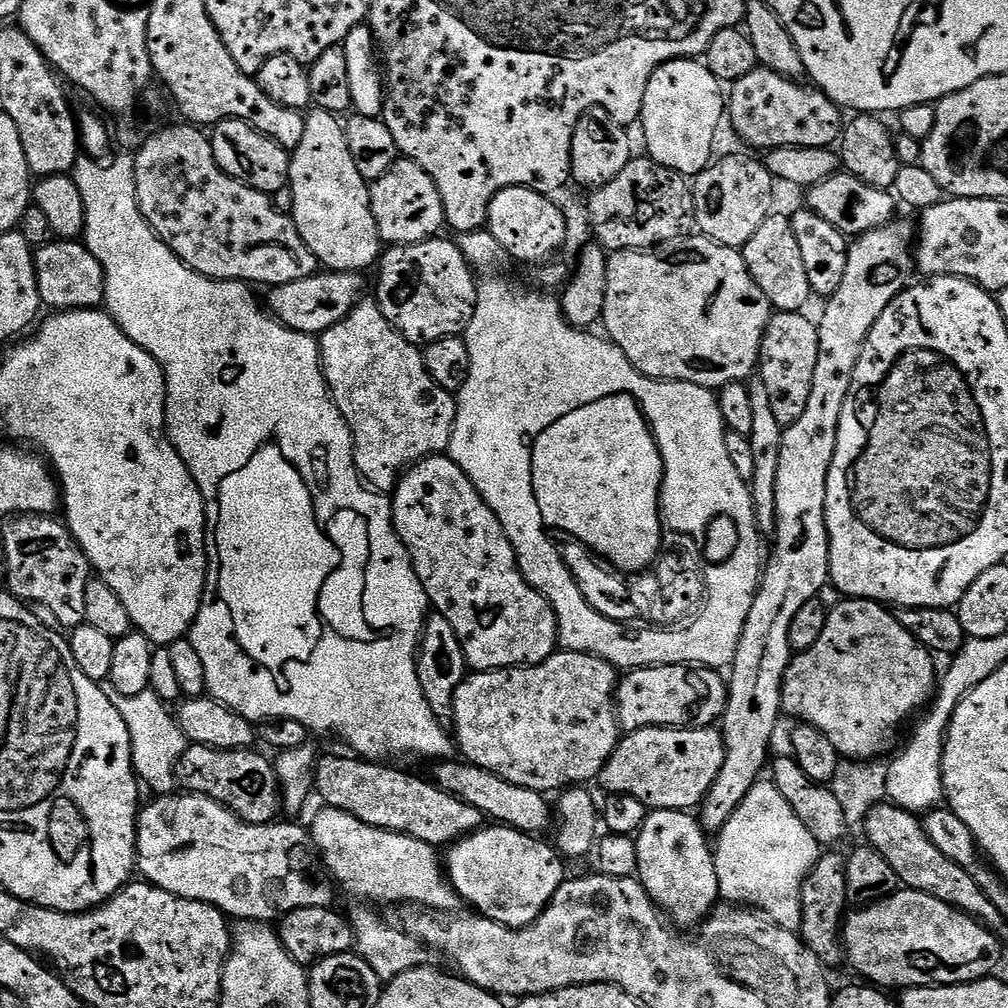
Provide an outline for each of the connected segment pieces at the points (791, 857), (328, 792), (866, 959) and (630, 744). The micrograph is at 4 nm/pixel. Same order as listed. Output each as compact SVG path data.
M761 779L742 798L742 806L734 810L730 822L715 837L714 855L718 886L725 901L751 906L780 928L801 931L800 890L822 855L822 845L802 826L802 818L790 810L790 802L778 794L771 779Z
M321 755L317 759L314 792L329 804L329 809L347 812L371 828L400 832L433 846L451 846L457 840L471 836L485 823L486 817L474 810L474 806L436 787L425 777L424 781L420 776L399 772L396 766L347 755Z
M897 890L894 895L887 896L885 900L880 900L876 904L857 907L847 913L846 919L842 924L842 949L846 957L846 964L853 968L860 976L865 976L867 983L872 986L879 986L884 990L896 988L903 990L906 988L931 988L938 984L968 984L971 980L982 980L993 975L992 972L1000 964L1000 939L997 933L991 932L989 928L980 923L975 916L968 916L956 908L951 908L946 902L934 898L925 892L914 892L911 890Z
M715 727L711 728L639 728L637 732L627 733L617 744L610 758L604 763L598 777L598 784L605 788L605 793L617 796L630 794L638 798L649 810L665 808L675 812L699 809L706 794L718 778L724 761L724 738Z

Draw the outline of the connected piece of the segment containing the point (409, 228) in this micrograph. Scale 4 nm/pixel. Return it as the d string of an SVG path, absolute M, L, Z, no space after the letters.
M397 159L396 164L390 166L386 174L382 174L382 178L371 181L368 193L372 203L374 222L378 226L378 234L385 245L417 244L423 240L431 240L439 233L436 231L440 227L442 229L445 227L444 207L442 198L438 194L438 186L434 178L430 178L430 174L426 174L426 170L422 170L422 166L418 166L412 160Z

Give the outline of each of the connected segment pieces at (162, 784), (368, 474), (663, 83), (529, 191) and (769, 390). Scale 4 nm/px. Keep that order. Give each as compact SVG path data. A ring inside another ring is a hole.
M107 682L101 688L115 709L122 714L123 721L130 730L132 766L139 781L155 795L169 795L176 786L176 765L190 746L190 742L181 733L179 723L174 720L164 722L164 702L152 689L143 691L142 694L126 696Z
M361 299L360 303L354 306L354 310L350 310L350 314L346 318L342 318L342 322L330 326L330 330L321 332L318 339L320 341L320 365L324 368L324 381L328 383L328 393L331 394L332 401L338 406L342 418L348 423L348 429L352 432L352 453L354 454L356 468L360 472L361 480L363 480L372 491L381 494L391 494L395 492L396 483L400 481L401 476L403 476L413 464L418 463L419 460L425 460L427 456L439 456L448 452L452 431L456 429L456 396L453 395L453 393L442 390L442 386L438 386L434 382L434 378L430 378L430 374L426 370L423 351L421 351L417 345L410 343L410 341L388 321L386 314L382 314L382 310L375 299Z
M699 59L667 60L650 78L640 111L639 127L644 127L647 155L667 169L682 173L686 178L701 174L712 162L712 147L716 144L716 131L726 114L726 96L723 85Z
M507 188L502 190L492 199L488 207L488 223L486 230L492 237L500 243L502 250L509 257L521 260L524 264L543 265L551 261L552 256L568 240L568 220L564 217L564 212L555 204L551 195L543 192L535 192L532 188Z
M776 312L766 326L766 334L760 347L758 378L766 386L766 395L770 397L770 406L774 409L774 418L785 426L798 422L806 410L806 401L810 398L810 386L814 386L814 366L818 366L818 324L815 319L807 320L804 312Z

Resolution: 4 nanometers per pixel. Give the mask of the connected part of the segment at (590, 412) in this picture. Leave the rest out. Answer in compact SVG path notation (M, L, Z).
M607 395L595 402L584 401L552 420L532 443L531 481L545 527L575 533L583 547L604 552L603 559L617 571L638 574L659 559L664 531L659 508L664 460L652 429L632 396Z

